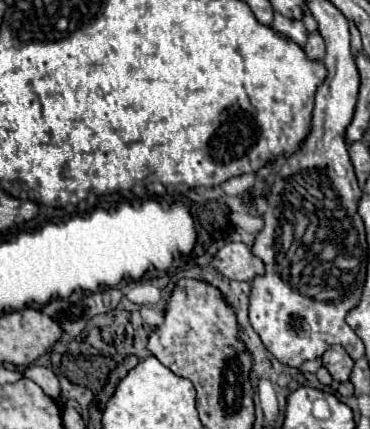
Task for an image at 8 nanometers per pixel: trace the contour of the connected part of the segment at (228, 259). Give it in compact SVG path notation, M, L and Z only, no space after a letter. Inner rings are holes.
M245 243L223 245L213 257L213 267L231 281L251 281L263 273L263 261L257 259Z

